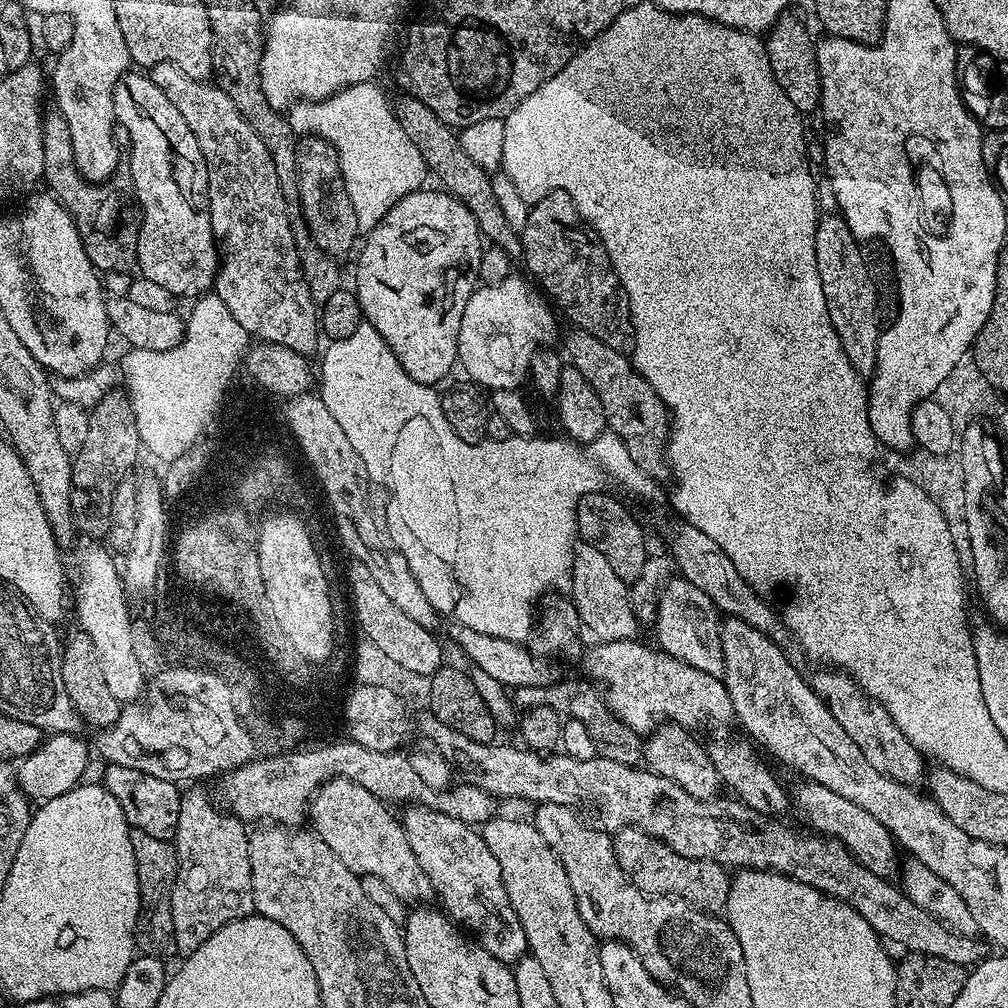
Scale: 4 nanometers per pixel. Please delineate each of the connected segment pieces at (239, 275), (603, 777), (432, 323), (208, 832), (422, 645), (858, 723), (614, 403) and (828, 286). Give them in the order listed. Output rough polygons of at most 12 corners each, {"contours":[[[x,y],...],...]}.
{"contours":[[[150,70],[198,138],[217,301],[311,357],[318,306],[270,152],[219,86]],[[420,732],[488,796],[637,828],[848,904],[885,941],[975,966],[986,951],[839,840],[735,798],[699,800],[594,755]],[[414,190],[363,237],[363,319],[414,382],[457,367],[482,235]],[[180,798],[175,951],[256,912],[244,821]],[[348,568],[359,631],[407,670],[445,663],[435,631],[402,614],[374,574]],[[816,670],[810,683],[863,757],[916,786],[925,757],[854,677]],[[581,328],[561,337],[605,425],[667,479],[668,408],[631,359]],[[839,211],[817,219],[814,254],[830,322],[861,377],[882,328],[861,243]]]}

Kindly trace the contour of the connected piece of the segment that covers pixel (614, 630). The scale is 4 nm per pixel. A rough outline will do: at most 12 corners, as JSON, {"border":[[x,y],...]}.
{"border":[[594,547],[575,551],[568,594],[597,641],[630,640],[640,620],[627,581]]}

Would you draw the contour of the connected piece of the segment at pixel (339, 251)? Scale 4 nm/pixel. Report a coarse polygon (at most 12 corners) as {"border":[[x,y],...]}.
{"border":[[320,136],[299,141],[302,219],[333,258],[362,229],[340,177]]}

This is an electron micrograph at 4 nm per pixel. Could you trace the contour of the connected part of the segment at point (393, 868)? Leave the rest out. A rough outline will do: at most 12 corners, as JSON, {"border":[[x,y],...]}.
{"border":[[344,776],[310,801],[310,824],[360,876],[405,905],[431,901],[403,823]]}

